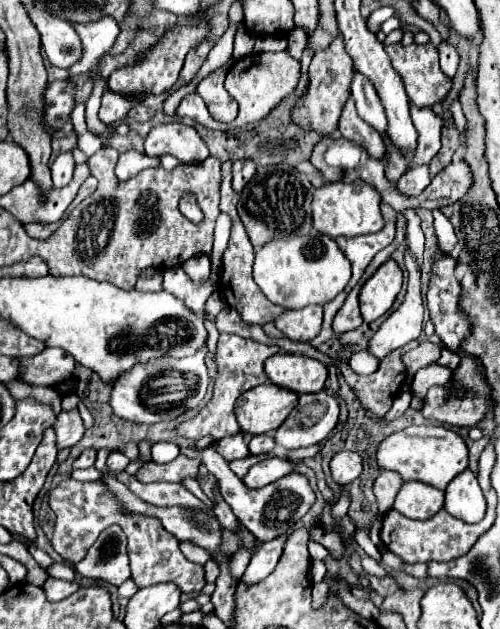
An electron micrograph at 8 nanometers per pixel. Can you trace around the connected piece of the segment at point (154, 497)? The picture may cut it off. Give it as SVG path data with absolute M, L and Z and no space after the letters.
M119 472L119 474L117 474L117 480L123 482L135 496L139 496L141 500L145 500L145 502L149 502L149 504L155 504L155 506L185 506L185 508L203 508L203 510L207 510L207 508L203 506L203 502L197 500L183 484L167 484L167 482L141 484L139 480L135 480L135 476L131 476L131 474L127 474L127 472Z

